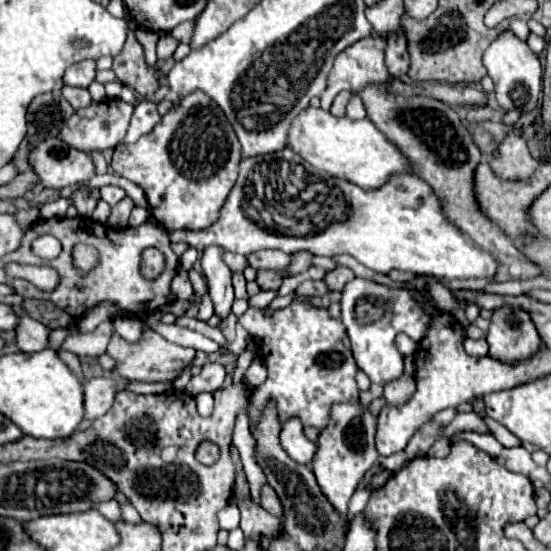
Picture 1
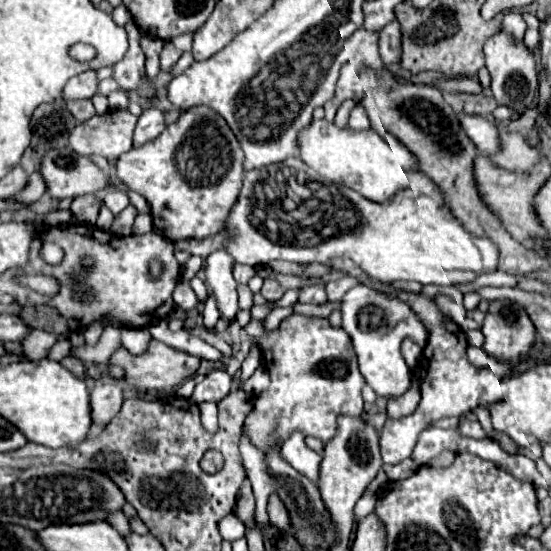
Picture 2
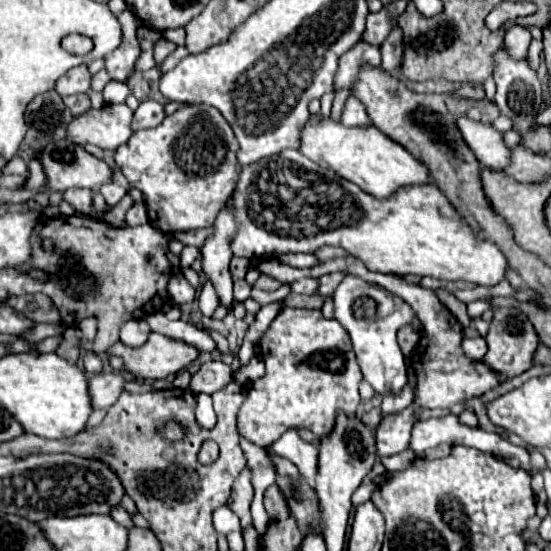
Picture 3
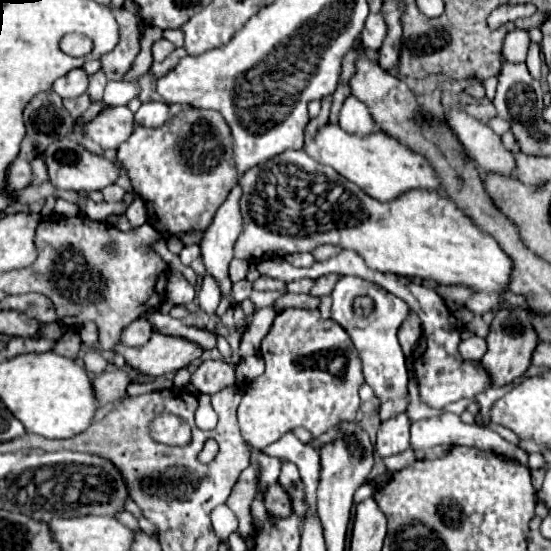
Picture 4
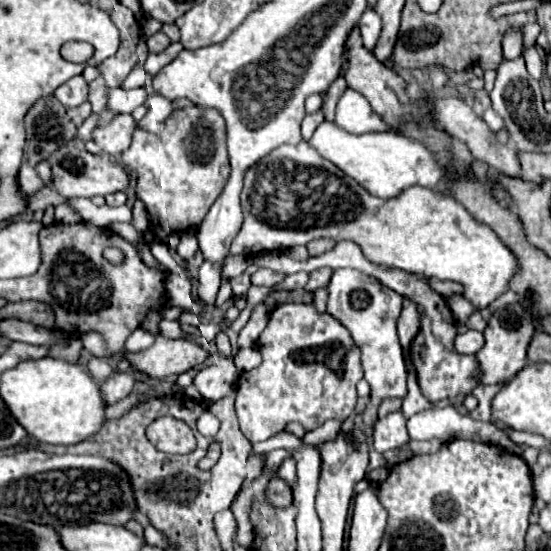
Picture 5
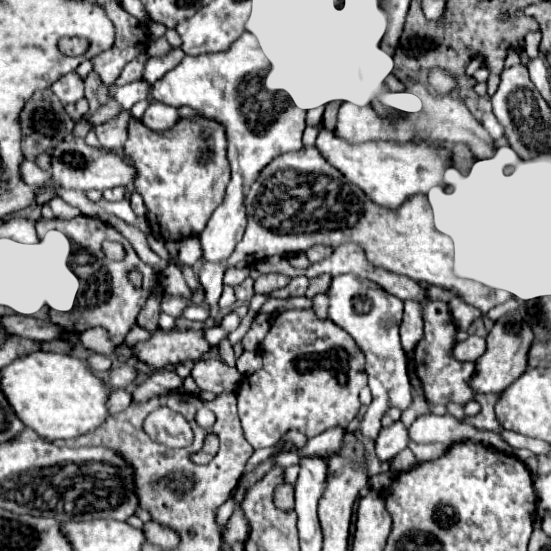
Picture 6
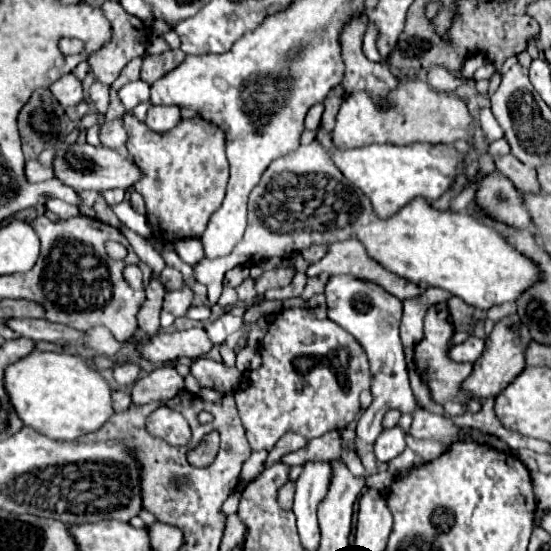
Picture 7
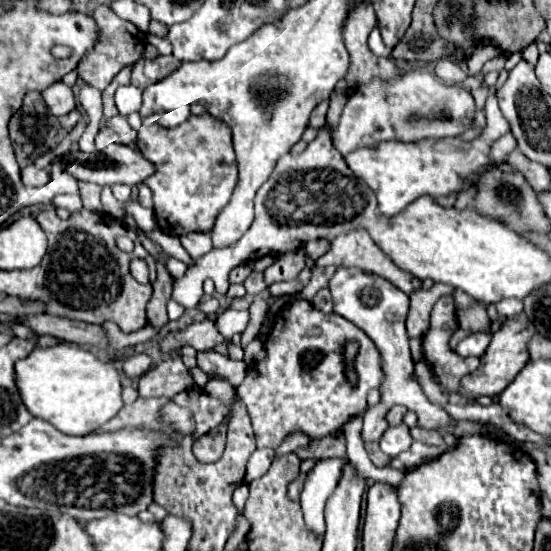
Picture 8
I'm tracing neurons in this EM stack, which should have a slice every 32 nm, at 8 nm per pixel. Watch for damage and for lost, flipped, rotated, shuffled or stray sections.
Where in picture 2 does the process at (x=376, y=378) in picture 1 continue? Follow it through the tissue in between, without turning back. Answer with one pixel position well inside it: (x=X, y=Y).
(x=378, y=323)

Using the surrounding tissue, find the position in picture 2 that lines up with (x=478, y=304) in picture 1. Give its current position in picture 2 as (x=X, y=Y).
(x=474, y=295)

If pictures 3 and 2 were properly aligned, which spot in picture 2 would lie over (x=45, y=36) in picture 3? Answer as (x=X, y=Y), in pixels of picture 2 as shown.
(x=49, y=45)

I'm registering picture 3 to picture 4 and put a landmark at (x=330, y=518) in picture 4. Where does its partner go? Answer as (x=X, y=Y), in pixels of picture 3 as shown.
(x=330, y=518)

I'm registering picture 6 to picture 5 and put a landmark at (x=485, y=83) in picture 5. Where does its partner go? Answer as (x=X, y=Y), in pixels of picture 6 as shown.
(x=487, y=89)

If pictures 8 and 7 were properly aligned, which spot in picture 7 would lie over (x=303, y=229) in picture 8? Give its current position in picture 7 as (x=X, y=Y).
(x=296, y=235)

